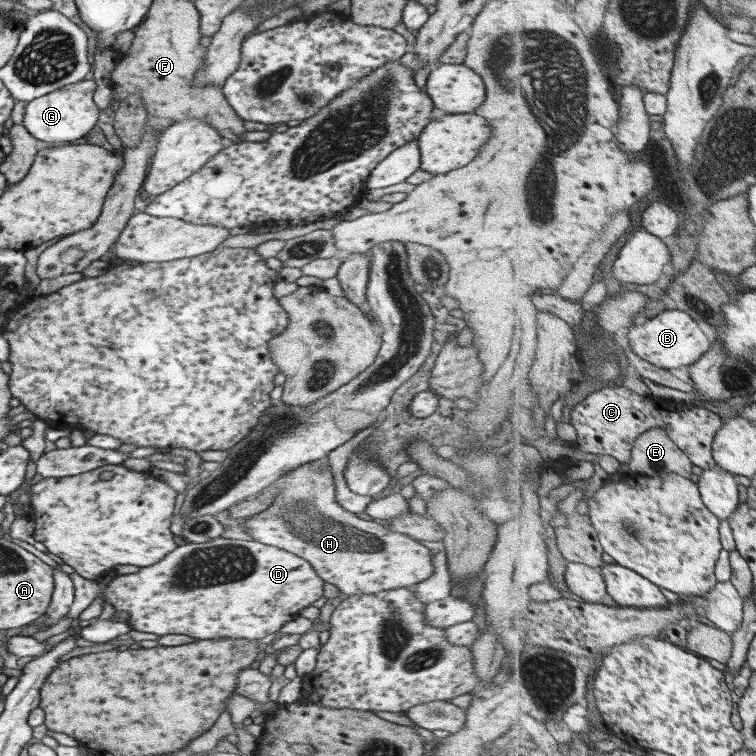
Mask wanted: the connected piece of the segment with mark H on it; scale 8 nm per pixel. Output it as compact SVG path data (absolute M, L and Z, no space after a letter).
M327 459L301 464L269 485L265 490L276 488L279 494L267 509L247 517L246 533L253 541L289 551L306 560L317 576L335 585L341 595L411 587L433 574L431 554L419 541L387 530L379 520L358 518L335 503Z

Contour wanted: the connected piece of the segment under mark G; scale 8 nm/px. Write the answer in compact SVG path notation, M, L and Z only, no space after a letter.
M88 77L34 98L24 105L21 124L33 138L48 144L68 144L77 140L85 136L97 121L99 110L91 100L94 90L95 83Z

